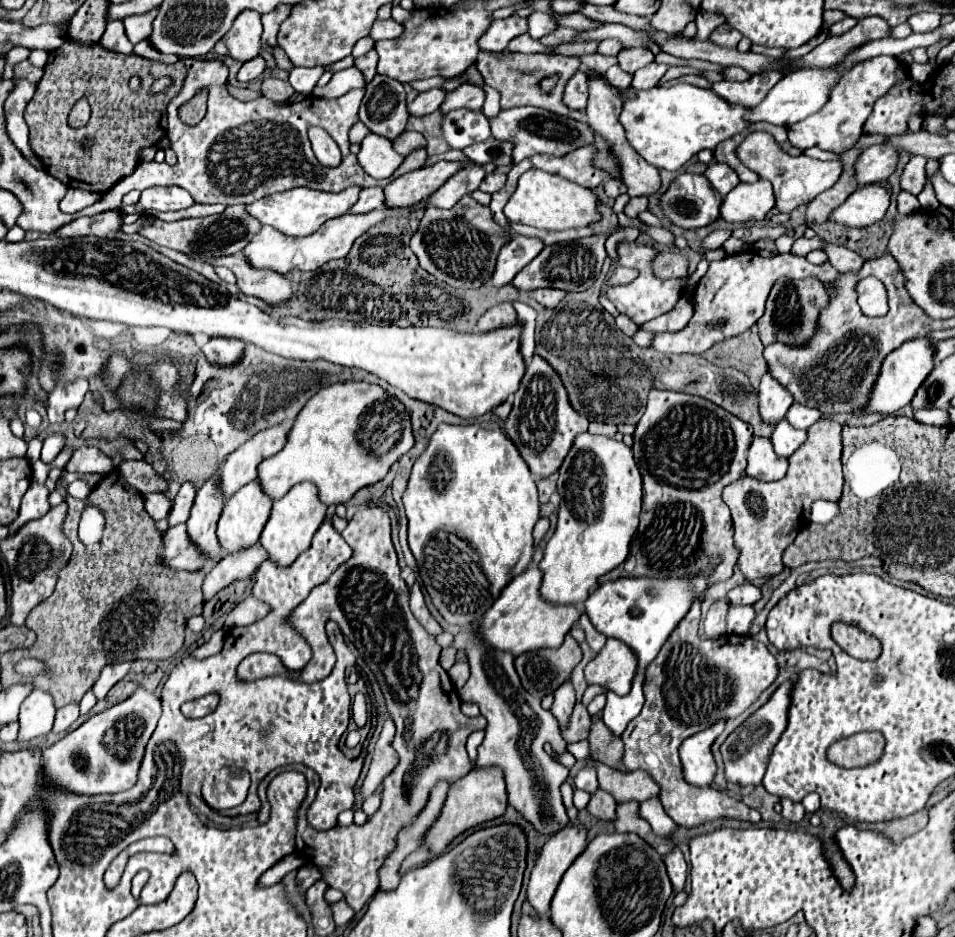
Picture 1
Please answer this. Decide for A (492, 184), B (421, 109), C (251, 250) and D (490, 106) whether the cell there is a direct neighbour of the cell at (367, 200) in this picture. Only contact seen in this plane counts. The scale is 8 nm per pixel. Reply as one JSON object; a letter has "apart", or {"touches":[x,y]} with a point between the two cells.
{"A":"apart","B":"apart","C":{"touches":[366,212]},"D":"apart"}

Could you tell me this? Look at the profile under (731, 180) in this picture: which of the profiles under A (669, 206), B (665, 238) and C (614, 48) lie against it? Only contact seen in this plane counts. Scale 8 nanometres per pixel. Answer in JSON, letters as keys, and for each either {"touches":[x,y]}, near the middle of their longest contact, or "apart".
{"A":{"touches":[712,186]},"B":"apart","C":"apart"}

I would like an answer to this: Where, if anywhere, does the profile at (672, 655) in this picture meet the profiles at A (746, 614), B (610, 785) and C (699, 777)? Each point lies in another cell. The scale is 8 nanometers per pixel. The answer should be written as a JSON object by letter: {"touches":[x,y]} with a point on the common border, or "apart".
{"A":{"touches":[735,633]},"B":{"touches":[651,778]},"C":{"touches":[680,758]}}

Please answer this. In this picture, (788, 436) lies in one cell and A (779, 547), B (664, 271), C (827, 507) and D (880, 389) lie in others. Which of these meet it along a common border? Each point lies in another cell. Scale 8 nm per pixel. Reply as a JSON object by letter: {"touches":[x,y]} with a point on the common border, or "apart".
{"A":{"touches":[801,445]},"B":"apart","C":"apart","D":"apart"}

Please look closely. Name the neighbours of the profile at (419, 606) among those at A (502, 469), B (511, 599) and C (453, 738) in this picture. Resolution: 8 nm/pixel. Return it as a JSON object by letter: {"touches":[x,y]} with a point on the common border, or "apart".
{"A":{"touches":[422,587]},"B":"apart","C":{"touches":[416,618]}}

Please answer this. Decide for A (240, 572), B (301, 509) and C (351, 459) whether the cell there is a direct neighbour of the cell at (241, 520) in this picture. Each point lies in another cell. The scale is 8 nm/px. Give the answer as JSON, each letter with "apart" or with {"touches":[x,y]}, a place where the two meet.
{"A":{"touches":[241,548]},"B":{"touches":[267,521]},"C":{"touches":[264,490]}}

